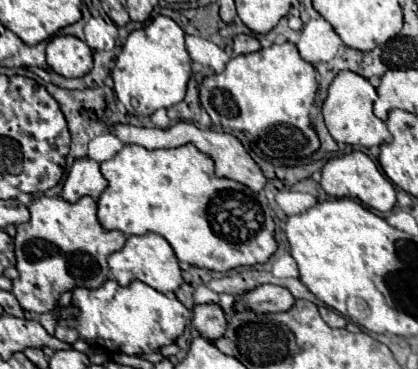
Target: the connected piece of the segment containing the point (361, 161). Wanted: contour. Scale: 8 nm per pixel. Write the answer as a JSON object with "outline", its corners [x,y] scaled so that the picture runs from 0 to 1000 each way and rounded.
{"outline":[[[842,412],[842,417],[794,428],[789,439],[780,439],[780,450],[770,455],[766,504],[775,509],[775,520],[785,531],[837,537],[837,542],[852,542],[852,547],[880,558],[885,569],[904,569],[904,575],[933,575],[947,553],[947,515],[943,515],[938,493],[895,450],[895,439],[871,412]]]}

